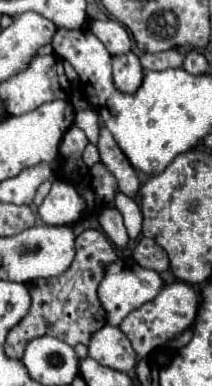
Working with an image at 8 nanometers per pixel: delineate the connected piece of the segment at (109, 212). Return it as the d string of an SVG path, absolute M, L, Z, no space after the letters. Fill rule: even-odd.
M102 208L100 210L100 224L116 246L124 248L128 244L128 234L122 224L122 214L116 208Z

